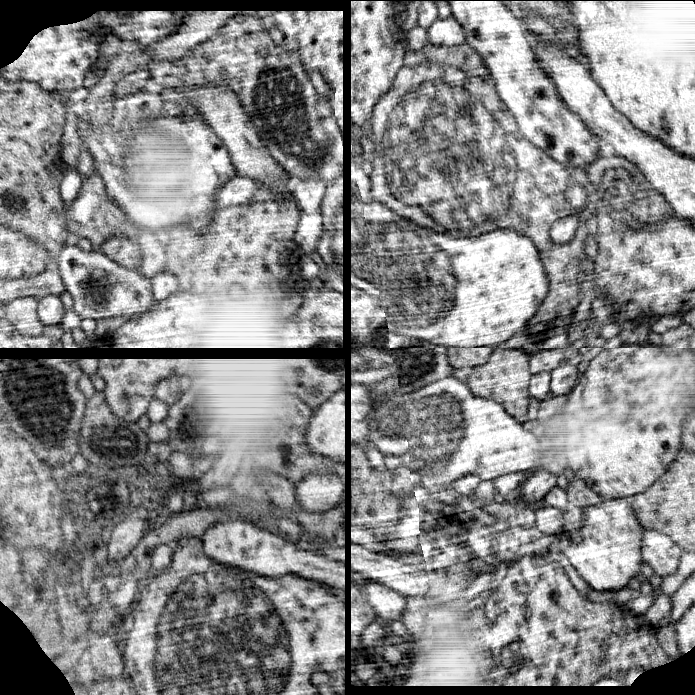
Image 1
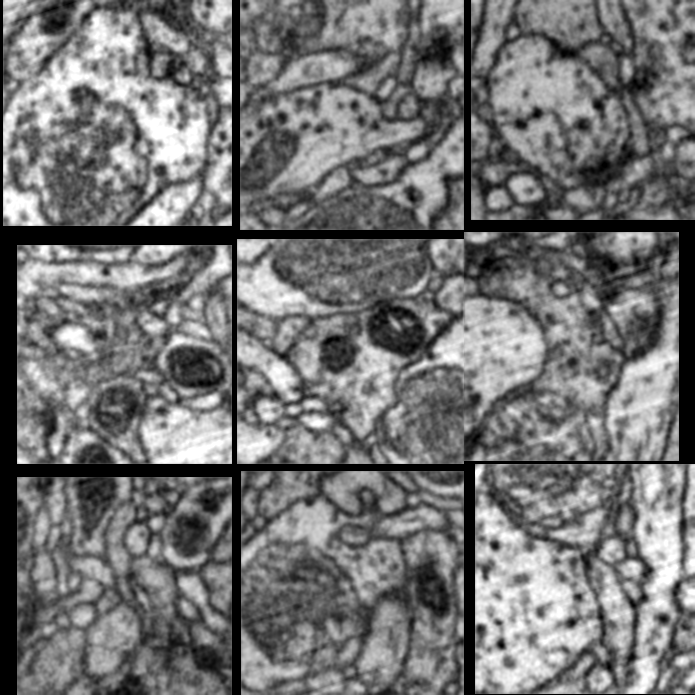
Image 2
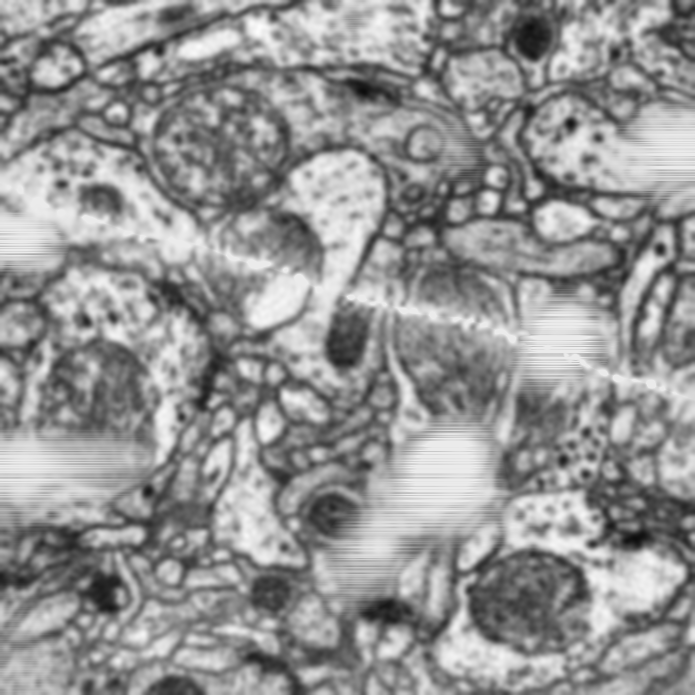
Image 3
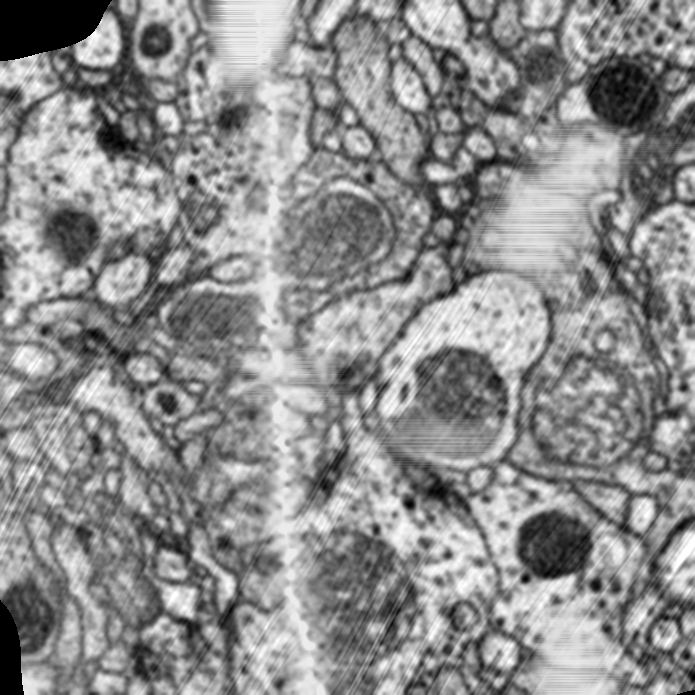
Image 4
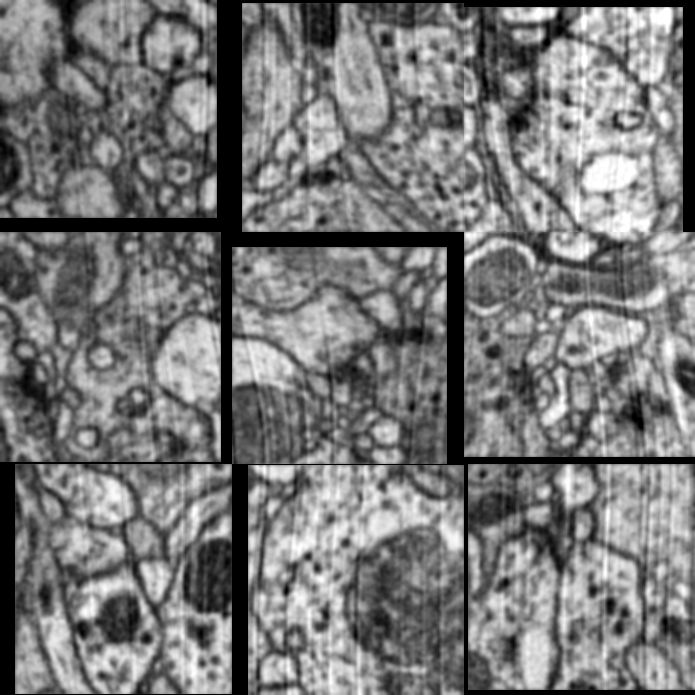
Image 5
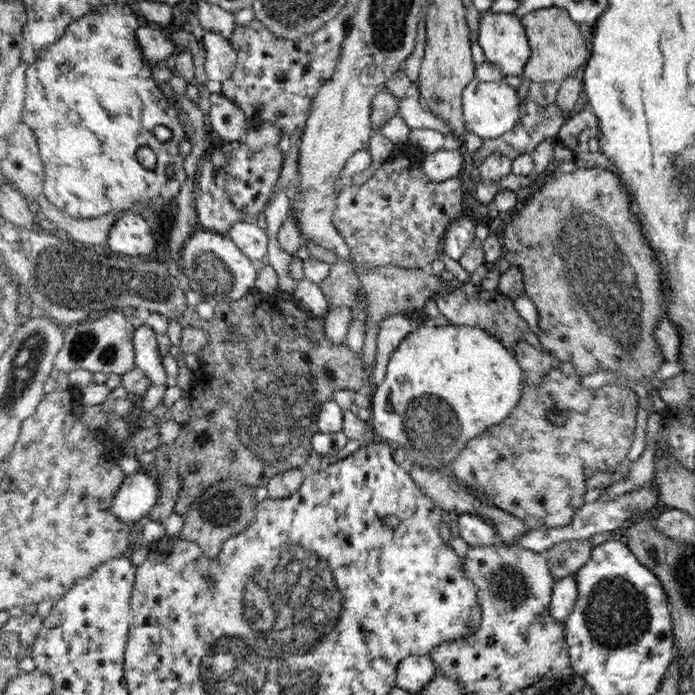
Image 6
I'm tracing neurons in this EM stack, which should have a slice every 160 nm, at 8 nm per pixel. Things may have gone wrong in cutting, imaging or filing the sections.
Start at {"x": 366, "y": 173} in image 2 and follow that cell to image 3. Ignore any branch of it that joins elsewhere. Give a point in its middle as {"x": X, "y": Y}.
{"x": 533, "y": 293}

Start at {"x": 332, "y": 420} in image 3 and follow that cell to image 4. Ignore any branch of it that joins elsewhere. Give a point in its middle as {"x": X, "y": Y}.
{"x": 307, "y": 397}

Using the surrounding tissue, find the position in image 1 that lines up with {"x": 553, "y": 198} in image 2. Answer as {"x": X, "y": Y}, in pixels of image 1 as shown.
{"x": 589, "y": 356}

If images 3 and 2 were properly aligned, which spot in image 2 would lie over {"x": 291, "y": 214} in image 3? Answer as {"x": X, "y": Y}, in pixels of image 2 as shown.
{"x": 467, "y": 393}

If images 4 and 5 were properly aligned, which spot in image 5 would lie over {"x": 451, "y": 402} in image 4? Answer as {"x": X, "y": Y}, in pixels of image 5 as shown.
{"x": 254, "y": 420}

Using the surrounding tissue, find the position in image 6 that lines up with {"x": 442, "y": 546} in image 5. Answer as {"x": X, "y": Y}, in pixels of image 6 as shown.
{"x": 272, "y": 543}

